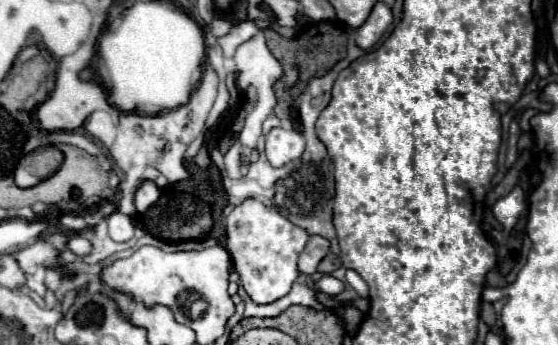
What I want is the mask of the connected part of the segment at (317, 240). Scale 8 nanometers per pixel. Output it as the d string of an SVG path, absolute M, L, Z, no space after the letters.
M311 236L305 250L299 256L299 272L305 276L315 274L317 264L327 256L327 252L329 252L329 240L321 236Z

